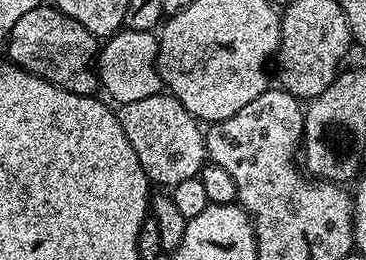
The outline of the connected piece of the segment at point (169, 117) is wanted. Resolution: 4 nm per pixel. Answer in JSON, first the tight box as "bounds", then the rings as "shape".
{"bounds":[119,91,207,187],"shape":[[[162,91],[122,105],[119,116],[123,135],[127,135],[127,143],[131,143],[139,163],[143,163],[143,171],[154,186],[172,187],[183,183],[183,179],[198,176],[202,167],[207,164],[202,126],[172,93]]]}

